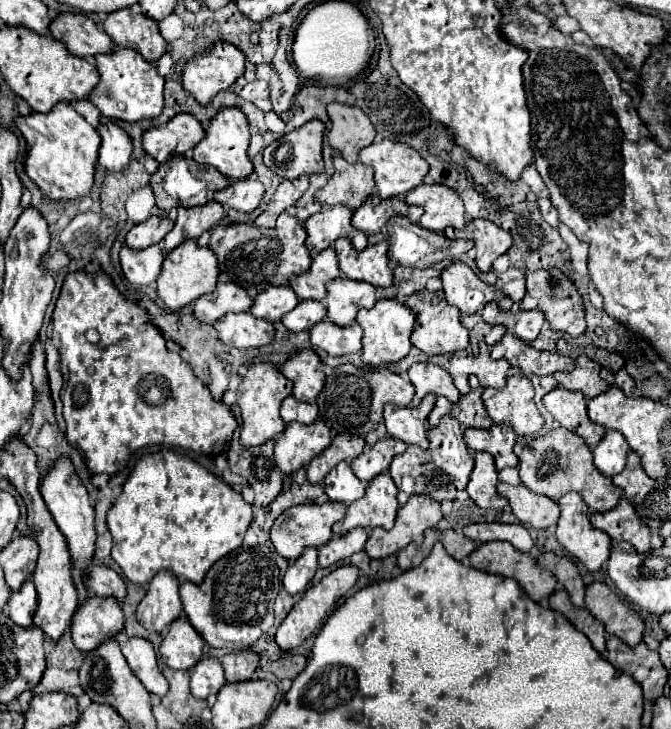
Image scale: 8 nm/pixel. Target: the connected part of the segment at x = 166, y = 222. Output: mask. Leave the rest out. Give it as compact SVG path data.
M148 217L128 231L126 245L132 249L146 249L150 245L156 245L166 237L172 225L174 221L170 221L168 217Z

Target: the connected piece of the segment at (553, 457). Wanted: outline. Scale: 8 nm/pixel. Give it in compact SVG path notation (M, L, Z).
M558 427L552 429L550 433L536 437L534 441L530 441L522 453L520 453L520 479L522 483L538 493L538 495L546 495L550 499L560 499L562 495L576 491L582 495L584 503L592 509L592 511L610 511L622 497L622 489L616 487L612 483L610 477L602 475L594 463L592 463L592 451L586 445L586 441L582 441L578 435L574 435L572 431Z

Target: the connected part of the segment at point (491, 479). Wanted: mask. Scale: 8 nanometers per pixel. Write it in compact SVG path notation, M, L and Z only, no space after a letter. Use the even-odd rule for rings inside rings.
M476 453L474 471L470 475L466 491L472 501L482 509L504 509L508 501L498 495L498 473L494 467L494 457L486 453Z

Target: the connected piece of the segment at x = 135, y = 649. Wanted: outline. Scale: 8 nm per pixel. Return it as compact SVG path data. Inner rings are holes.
M130 637L126 643L122 643L122 655L148 693L156 693L162 697L168 691L168 683L158 669L156 653L150 641L142 637Z

